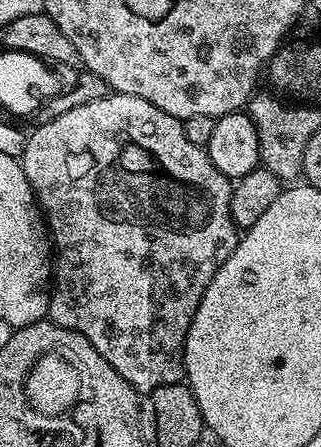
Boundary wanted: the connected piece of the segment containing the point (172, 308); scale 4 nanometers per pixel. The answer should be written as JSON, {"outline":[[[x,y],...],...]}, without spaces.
{"outline":[[[110,92],[103,99],[71,107],[71,111],[63,111],[63,115],[49,123],[37,125],[34,130],[26,136],[23,155],[19,160],[23,175],[27,175],[27,183],[33,188],[33,195],[43,214],[55,254],[51,265],[55,288],[49,294],[48,320],[82,333],[91,347],[95,347],[95,351],[99,351],[99,355],[103,355],[103,359],[107,359],[107,363],[111,363],[111,367],[115,367],[115,371],[119,371],[119,375],[123,375],[123,379],[127,379],[138,394],[150,393],[164,385],[182,384],[185,377],[185,340],[195,319],[195,311],[199,311],[199,303],[211,279],[215,279],[219,267],[227,263],[239,240],[239,230],[231,219],[233,181],[225,177],[215,163],[211,163],[208,152],[202,146],[191,143],[191,139],[183,135],[183,127],[177,118],[167,115],[167,111],[159,111],[155,103],[147,103],[147,99],[139,99],[135,95]]]}

